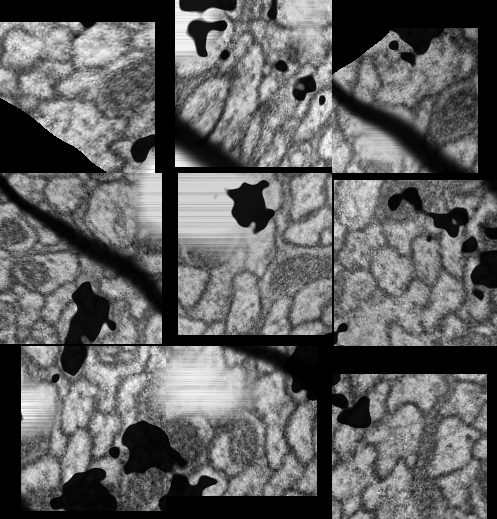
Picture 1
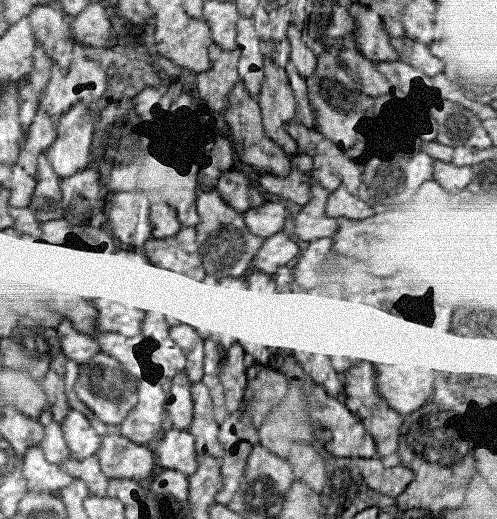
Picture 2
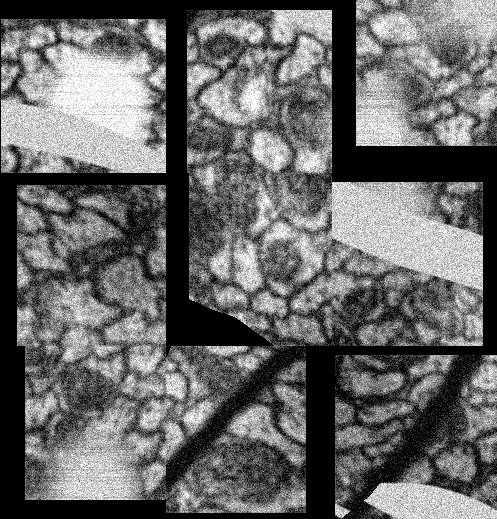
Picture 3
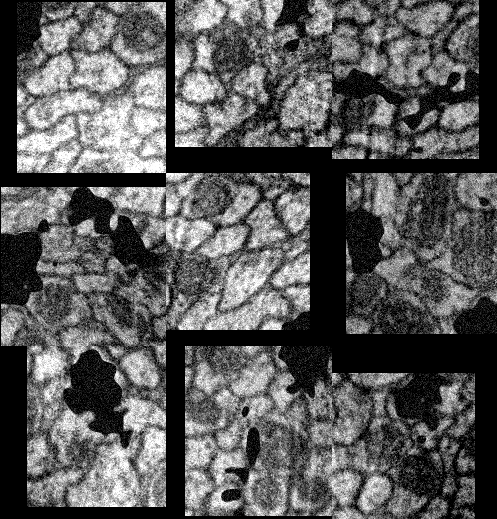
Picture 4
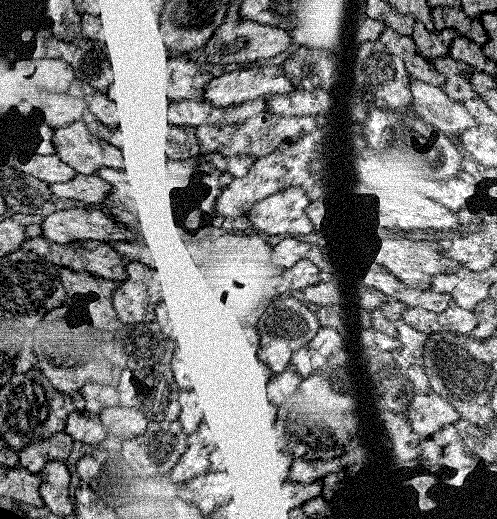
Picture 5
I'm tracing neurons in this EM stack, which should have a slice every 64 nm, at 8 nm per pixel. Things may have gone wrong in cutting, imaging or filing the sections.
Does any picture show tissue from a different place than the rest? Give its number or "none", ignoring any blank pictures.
none

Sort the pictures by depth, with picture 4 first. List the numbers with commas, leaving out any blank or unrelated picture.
4, 2, 3, 1, 5

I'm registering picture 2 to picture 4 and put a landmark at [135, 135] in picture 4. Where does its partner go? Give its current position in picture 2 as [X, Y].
[179, 235]

